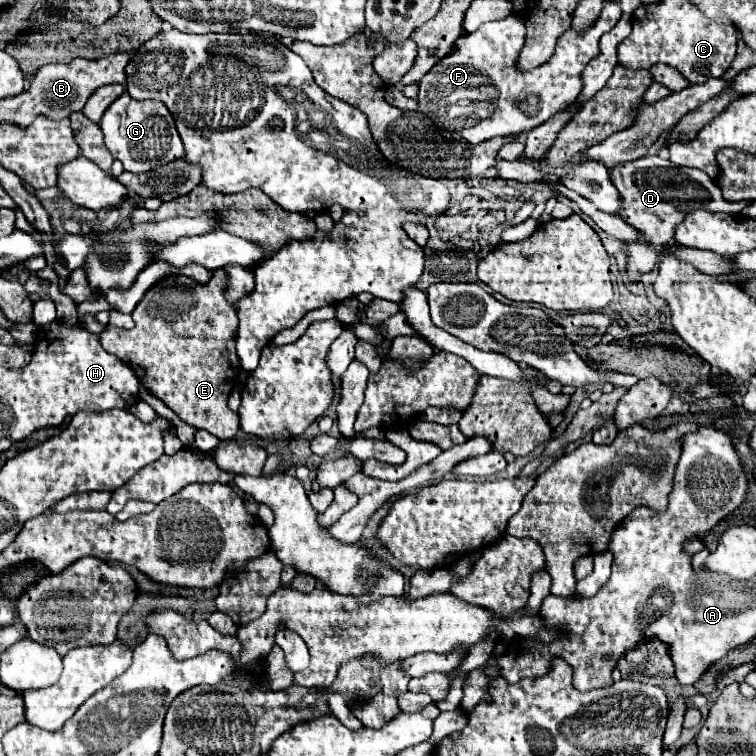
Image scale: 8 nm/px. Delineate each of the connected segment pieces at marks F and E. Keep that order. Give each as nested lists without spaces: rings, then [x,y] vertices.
[[[605,1],[599,21],[579,35],[571,27],[545,65],[525,71],[517,69],[517,59],[525,42],[525,25],[519,17],[483,23],[475,33],[461,35],[453,51],[443,57],[421,79],[419,111],[439,129],[455,131],[477,145],[497,135],[521,135],[553,117],[559,109],[577,99],[583,89],[581,73],[585,65],[599,55],[599,39],[621,19],[621,9]]]
[[[223,269],[213,271],[207,285],[195,285],[187,277],[171,275],[171,279],[155,285],[137,305],[131,315],[135,327],[127,331],[107,325],[107,331],[101,335],[101,345],[127,363],[143,387],[175,411],[181,421],[205,429],[221,441],[229,441],[235,439],[239,417],[227,407],[227,397],[241,367],[235,353],[237,315],[223,293]]]

